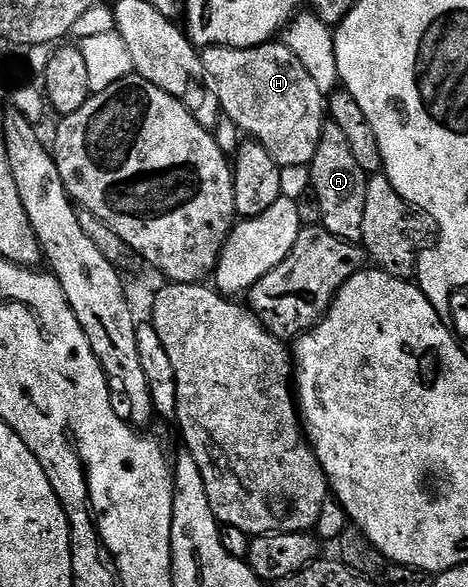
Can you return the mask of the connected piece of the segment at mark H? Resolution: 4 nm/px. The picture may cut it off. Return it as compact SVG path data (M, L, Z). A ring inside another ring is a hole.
M271 41L259 47L208 47L201 52L201 56L205 78L212 84L227 120L231 119L240 130L247 131L253 142L264 145L279 167L311 163L320 145L322 124L328 115L327 104L324 92L316 86L316 81L312 81L312 73L300 65L300 57L296 57L285 42Z

